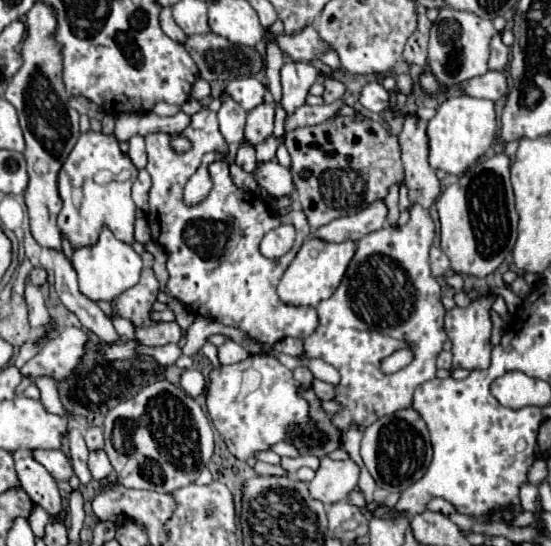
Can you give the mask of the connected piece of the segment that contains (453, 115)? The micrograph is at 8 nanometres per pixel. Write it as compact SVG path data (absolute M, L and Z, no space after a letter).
M452 96L446 98L436 116L428 122L428 146L430 146L430 166L434 170L444 170L448 174L462 174L472 166L494 142L496 138L496 110L492 100L472 98L472 96Z

